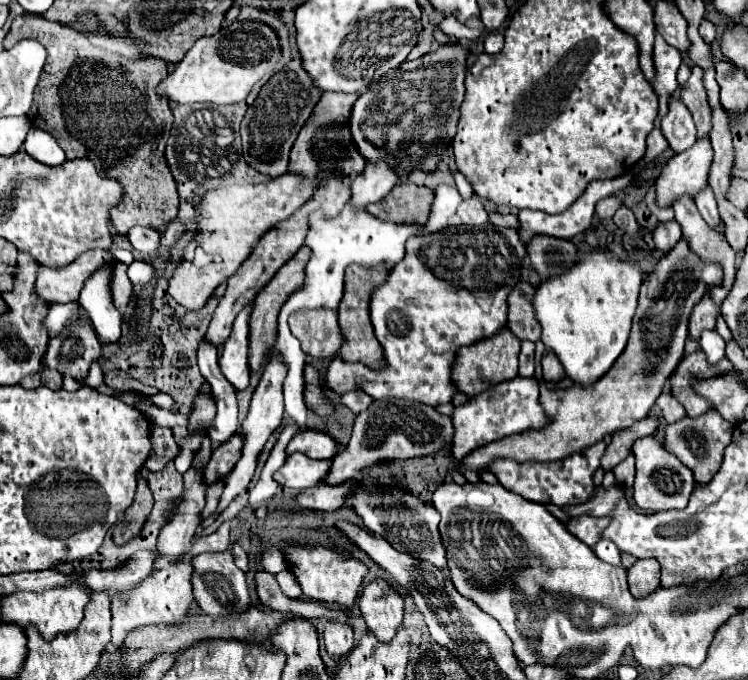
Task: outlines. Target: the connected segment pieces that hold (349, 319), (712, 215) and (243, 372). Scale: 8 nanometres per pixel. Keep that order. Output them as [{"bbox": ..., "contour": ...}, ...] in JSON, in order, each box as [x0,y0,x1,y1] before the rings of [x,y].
[{"bbox":[339,265,387,369],"contour":[[[349,265],[345,269],[345,289],[343,289],[343,299],[339,303],[339,321],[341,321],[341,329],[345,333],[347,343],[341,347],[339,355],[345,361],[359,361],[365,363],[371,369],[383,369],[383,351],[379,341],[375,339],[373,333],[373,325],[369,319],[369,297],[373,287],[377,287],[379,283],[383,283],[387,277],[387,267],[385,265],[375,265],[375,269],[363,269],[361,265]]]},{"bbox":[695,185,721,229],"contour":[[[707,185],[707,189],[703,189],[703,193],[699,193],[699,197],[695,197],[695,205],[709,227],[713,227],[713,229],[721,227],[721,217],[717,213],[717,201],[715,201],[715,195],[711,193],[709,185]]]},{"bbox":[219,307,249,391],"contour":[[[245,307],[237,315],[233,331],[223,343],[219,355],[219,369],[237,391],[244,390],[249,385],[247,353],[249,353],[249,307]]]}]

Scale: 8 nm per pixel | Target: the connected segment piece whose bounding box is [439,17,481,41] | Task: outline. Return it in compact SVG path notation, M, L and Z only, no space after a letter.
M453 17L443 19L439 23L441 31L445 31L447 35L453 35L457 41L479 41L481 39L481 31L479 29L469 29L467 25L459 25L459 23L451 23Z

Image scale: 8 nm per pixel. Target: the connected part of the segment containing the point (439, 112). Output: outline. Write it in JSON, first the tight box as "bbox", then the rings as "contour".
{"bbox":[351,45,469,181],"contour":[[[441,45],[435,53],[405,61],[403,69],[387,73],[385,83],[361,93],[351,109],[351,141],[369,161],[387,161],[405,181],[413,169],[431,173],[437,167],[447,139],[455,135],[459,107],[465,95],[465,67],[469,49],[461,45]]]}

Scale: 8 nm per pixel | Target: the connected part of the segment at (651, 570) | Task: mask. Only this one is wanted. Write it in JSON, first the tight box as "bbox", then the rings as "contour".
{"bbox":[627,559,661,599],"contour":[[[639,559],[633,567],[627,569],[629,591],[635,599],[643,599],[655,589],[659,589],[659,573],[661,567],[655,559]]]}

